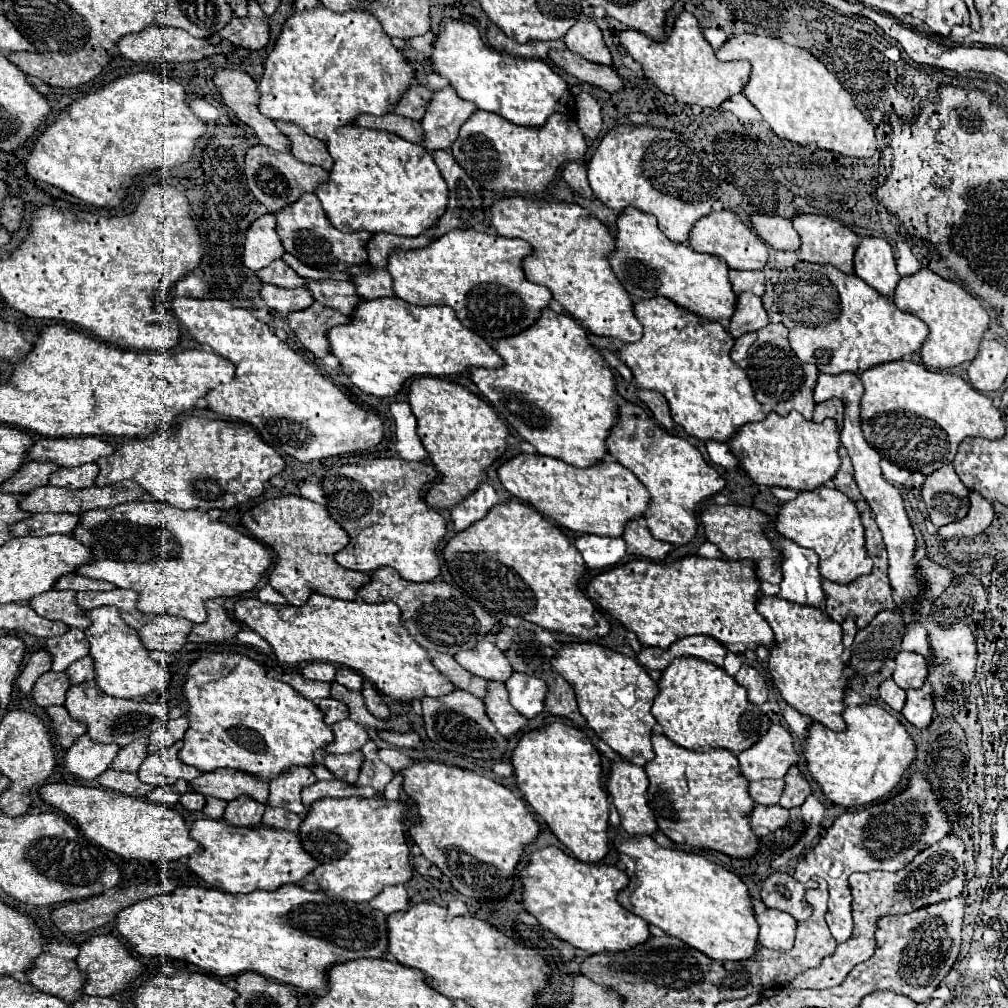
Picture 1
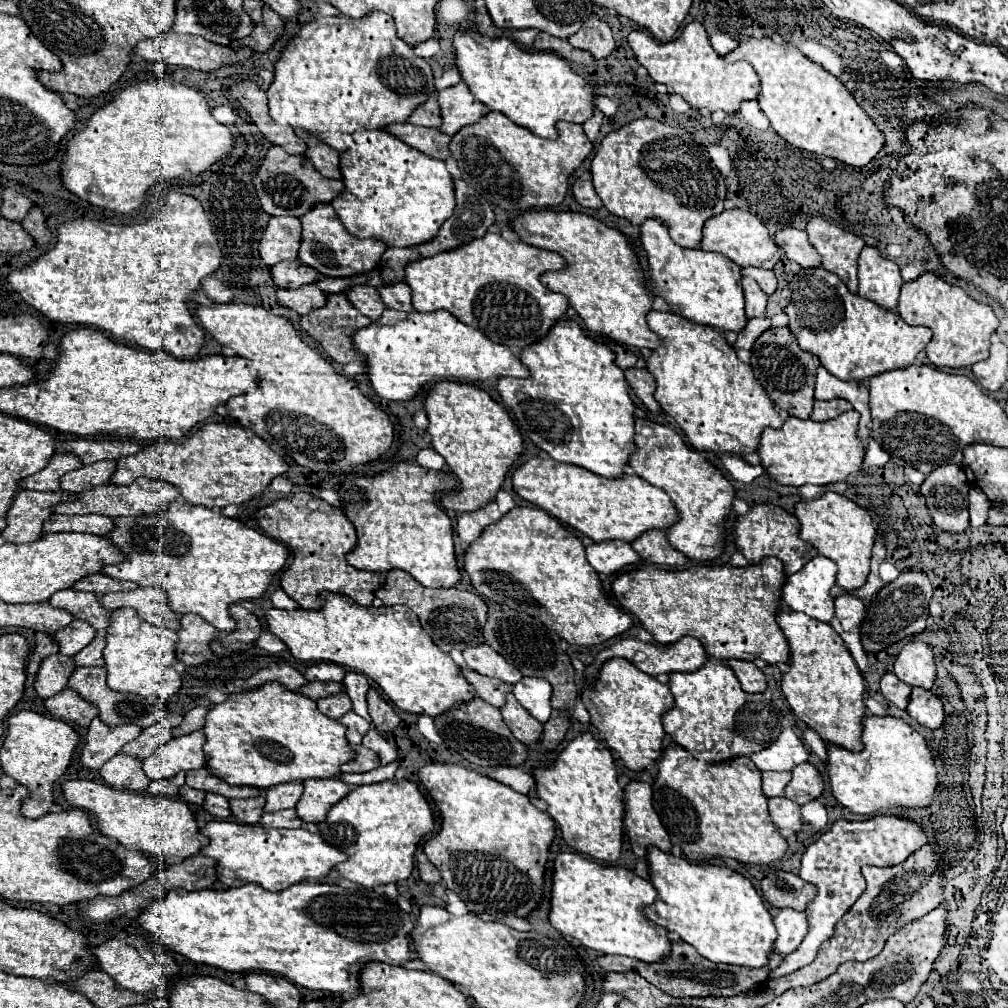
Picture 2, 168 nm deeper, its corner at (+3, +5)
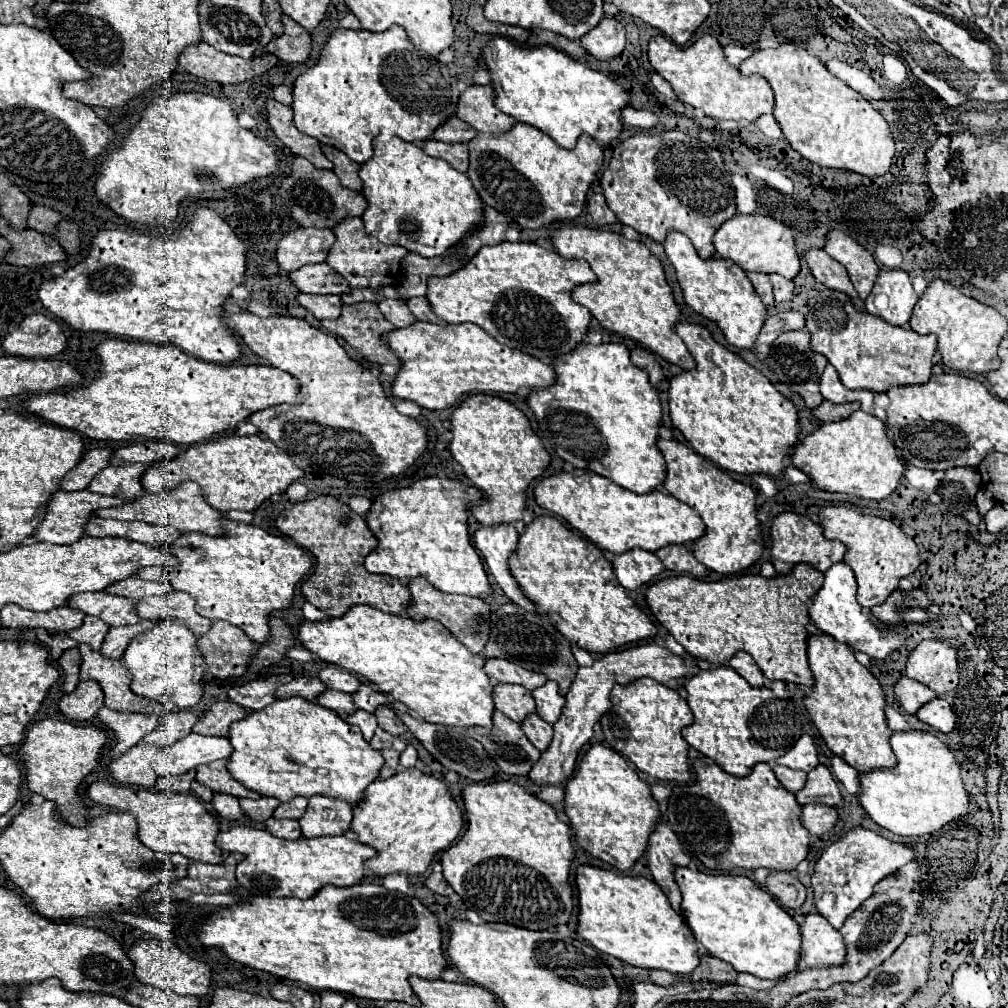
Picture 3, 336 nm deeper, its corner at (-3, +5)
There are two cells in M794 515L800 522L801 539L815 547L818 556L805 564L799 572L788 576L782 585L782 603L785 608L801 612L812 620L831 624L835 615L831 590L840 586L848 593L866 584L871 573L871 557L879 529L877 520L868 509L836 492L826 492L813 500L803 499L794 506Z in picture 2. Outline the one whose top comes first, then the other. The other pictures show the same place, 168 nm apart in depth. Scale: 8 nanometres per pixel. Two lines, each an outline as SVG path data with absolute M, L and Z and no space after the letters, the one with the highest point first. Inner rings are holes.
M828 491L819 498L803 499L796 503L794 515L800 522L801 539L813 545L818 555L830 558L837 564L836 586L849 593L866 584L867 577L871 573L874 541L879 535L877 520L868 509L858 506L840 493Z
M823 555L812 557L799 572L788 576L785 585L782 585L782 603L785 608L801 612L812 620L819 620L825 624L831 624L835 615L834 599L831 590L836 586L838 574L837 564Z

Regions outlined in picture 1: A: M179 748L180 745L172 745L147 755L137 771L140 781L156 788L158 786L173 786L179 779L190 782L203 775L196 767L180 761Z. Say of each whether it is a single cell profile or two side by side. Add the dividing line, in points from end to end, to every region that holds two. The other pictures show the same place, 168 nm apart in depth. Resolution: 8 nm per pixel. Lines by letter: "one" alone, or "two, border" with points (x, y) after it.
A: one

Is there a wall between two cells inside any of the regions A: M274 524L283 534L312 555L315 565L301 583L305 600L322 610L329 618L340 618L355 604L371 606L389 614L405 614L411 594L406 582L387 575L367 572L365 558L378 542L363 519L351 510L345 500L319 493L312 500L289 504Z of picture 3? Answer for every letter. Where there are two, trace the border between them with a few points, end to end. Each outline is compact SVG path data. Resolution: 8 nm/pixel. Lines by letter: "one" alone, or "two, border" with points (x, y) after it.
A: one

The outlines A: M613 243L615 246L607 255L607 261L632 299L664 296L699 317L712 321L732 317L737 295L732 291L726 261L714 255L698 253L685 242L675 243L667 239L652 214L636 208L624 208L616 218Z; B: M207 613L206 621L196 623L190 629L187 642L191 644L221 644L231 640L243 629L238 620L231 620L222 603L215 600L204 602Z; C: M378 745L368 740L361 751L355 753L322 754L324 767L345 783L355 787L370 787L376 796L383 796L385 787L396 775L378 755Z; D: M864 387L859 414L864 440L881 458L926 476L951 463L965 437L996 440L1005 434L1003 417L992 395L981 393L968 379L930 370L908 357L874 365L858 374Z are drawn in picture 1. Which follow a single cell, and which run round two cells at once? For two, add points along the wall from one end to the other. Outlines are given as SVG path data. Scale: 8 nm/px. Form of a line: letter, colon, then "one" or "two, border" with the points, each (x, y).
A: one
B: one
C: two, border (361, 751), (363, 760), (355, 784)
D: one

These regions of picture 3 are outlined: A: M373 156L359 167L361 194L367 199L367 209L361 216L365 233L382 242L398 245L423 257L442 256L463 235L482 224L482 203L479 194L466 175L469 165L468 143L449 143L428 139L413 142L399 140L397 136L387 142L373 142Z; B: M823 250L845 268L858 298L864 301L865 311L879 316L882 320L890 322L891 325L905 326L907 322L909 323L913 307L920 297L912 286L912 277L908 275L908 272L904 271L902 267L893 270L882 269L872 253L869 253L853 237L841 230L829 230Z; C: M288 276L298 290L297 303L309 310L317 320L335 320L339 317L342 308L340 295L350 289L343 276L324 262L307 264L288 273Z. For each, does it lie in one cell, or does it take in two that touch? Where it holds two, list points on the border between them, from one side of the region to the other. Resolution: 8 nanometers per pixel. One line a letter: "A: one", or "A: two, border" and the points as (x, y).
A: two, border (416, 142), (428, 155), (440, 157), (457, 170), (465, 173)
B: two, border (881, 268), (877, 272), (870, 292), (864, 301)
C: two, border (298, 292), (337, 293), (339, 295)

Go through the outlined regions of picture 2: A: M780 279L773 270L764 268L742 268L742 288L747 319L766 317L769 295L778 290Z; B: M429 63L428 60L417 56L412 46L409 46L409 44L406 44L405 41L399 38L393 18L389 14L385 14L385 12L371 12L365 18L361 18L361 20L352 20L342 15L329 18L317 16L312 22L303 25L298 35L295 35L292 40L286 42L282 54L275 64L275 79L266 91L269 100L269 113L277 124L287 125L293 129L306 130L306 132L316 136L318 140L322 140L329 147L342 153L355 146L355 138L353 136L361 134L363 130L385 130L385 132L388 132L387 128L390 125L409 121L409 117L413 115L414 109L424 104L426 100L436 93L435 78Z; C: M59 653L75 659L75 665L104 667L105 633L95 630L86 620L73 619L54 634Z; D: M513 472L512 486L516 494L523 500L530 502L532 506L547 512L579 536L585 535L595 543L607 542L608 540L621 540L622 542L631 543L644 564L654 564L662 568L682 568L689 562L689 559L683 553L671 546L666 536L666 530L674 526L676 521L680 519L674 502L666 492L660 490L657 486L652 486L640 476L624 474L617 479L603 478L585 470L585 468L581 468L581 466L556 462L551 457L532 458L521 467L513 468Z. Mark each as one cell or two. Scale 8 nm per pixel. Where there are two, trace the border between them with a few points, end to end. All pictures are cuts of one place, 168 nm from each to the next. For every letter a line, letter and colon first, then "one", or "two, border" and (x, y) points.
A: two, border (742, 275), (752, 277), (767, 297)
B: one
C: two, border (98, 631), (91, 641), (74, 657)
D: two, border (665, 531), (662, 529), (645, 531), (631, 543)

